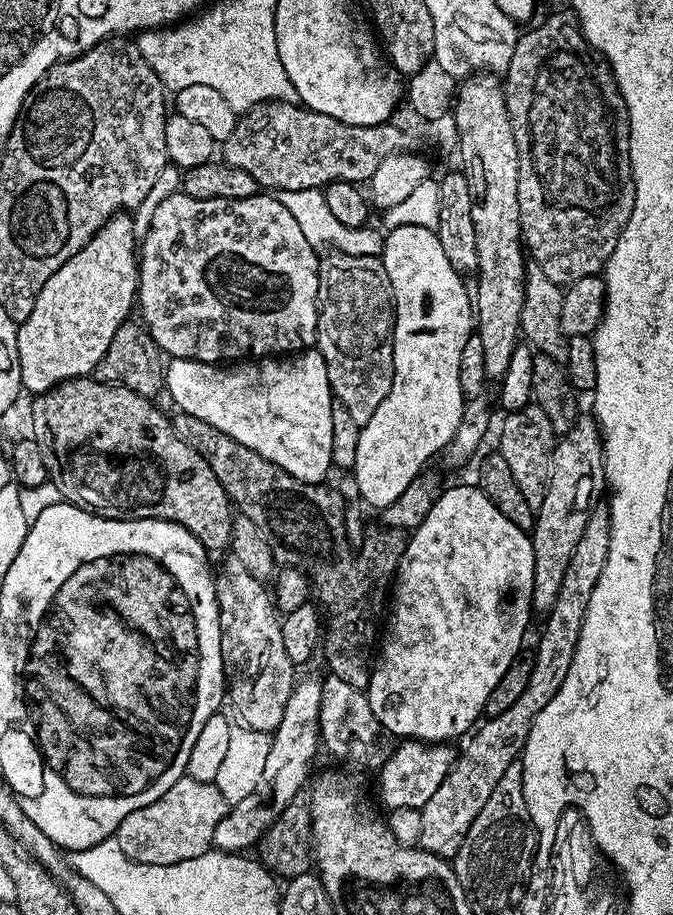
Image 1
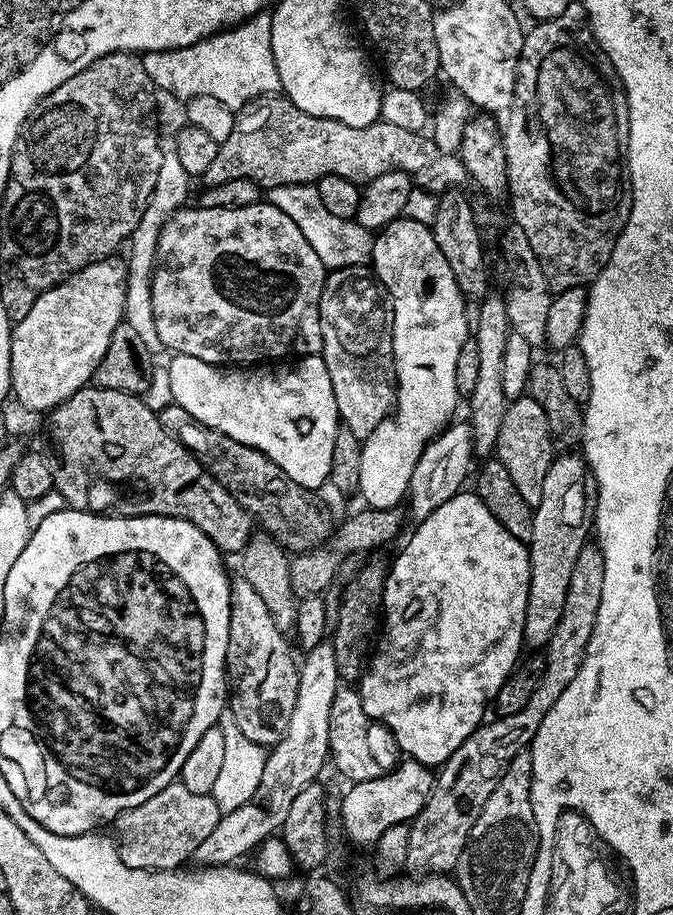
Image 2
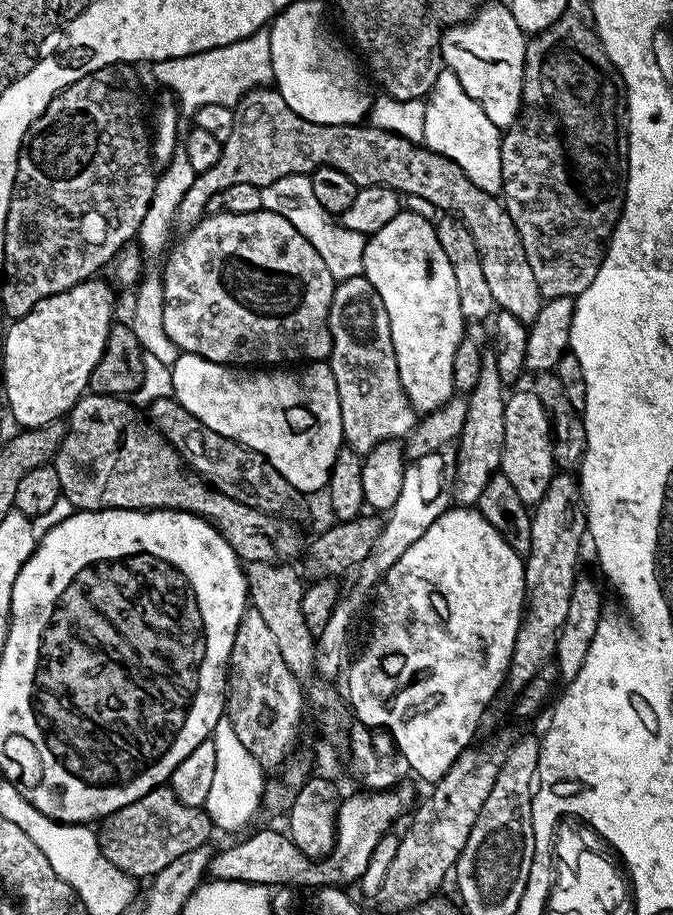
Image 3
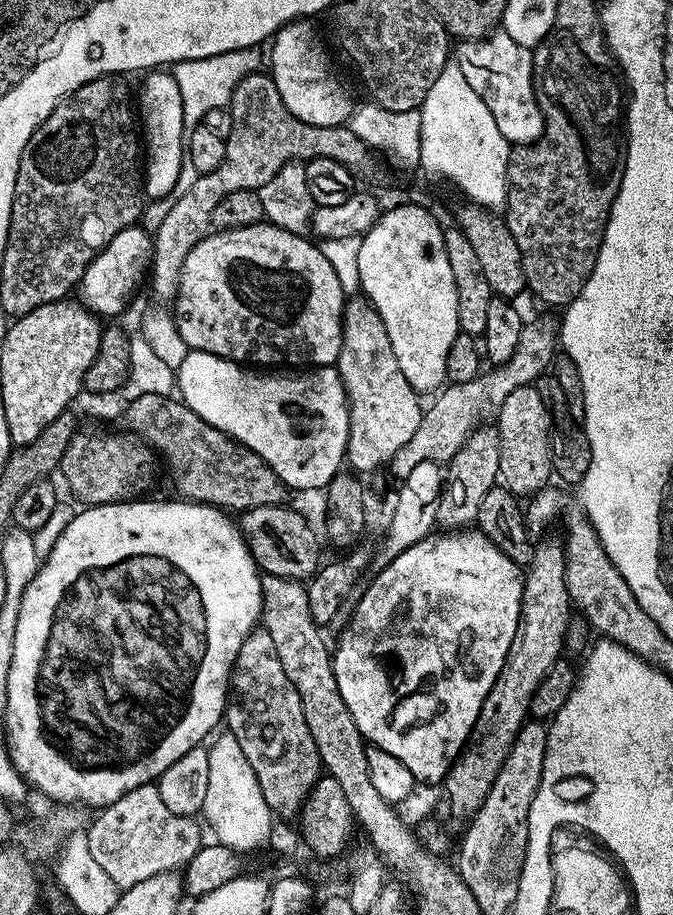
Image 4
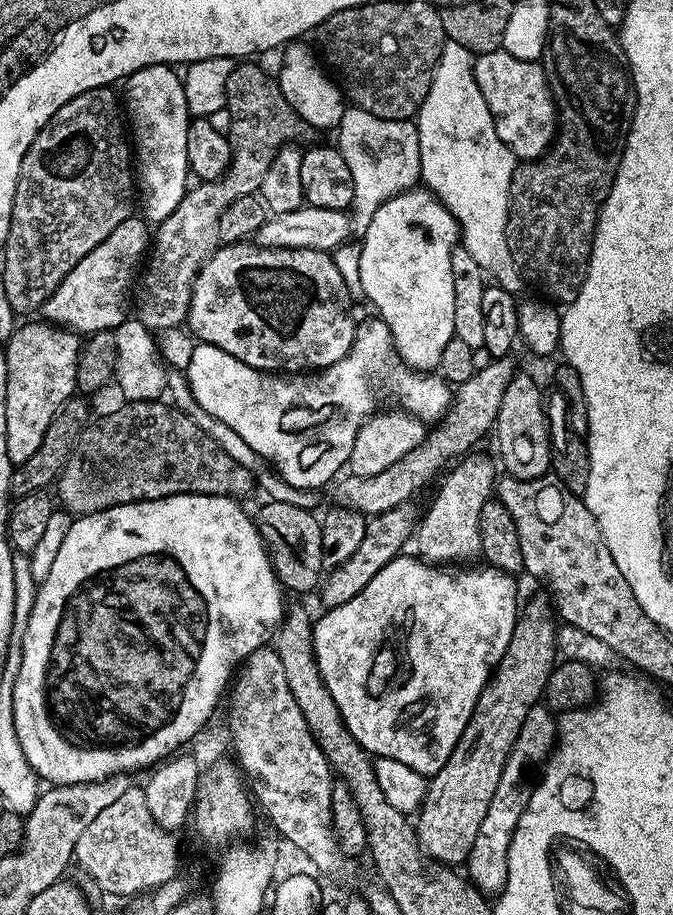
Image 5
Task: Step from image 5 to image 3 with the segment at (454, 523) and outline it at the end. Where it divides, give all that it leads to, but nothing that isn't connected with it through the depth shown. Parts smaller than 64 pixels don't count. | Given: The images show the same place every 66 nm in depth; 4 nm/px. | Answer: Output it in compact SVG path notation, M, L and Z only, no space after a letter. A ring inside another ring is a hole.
M491 350L485 351L480 377L474 390L467 393L466 399L466 418L454 448L456 476L450 496L457 505L476 506L479 505L482 490L486 490L486 482L500 472L502 446L506 442L506 386L498 374L498 362L494 362Z

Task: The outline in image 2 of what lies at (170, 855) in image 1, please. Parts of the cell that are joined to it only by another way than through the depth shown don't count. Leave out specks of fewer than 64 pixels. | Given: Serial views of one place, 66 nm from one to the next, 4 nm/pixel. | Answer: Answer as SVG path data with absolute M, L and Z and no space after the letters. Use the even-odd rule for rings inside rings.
M173 782L154 798L146 798L142 806L127 808L114 821L114 839L120 850L122 862L131 868L151 868L153 870L176 870L192 860L194 850L202 846L202 841L218 826L221 808L213 796L193 794L179 782Z

